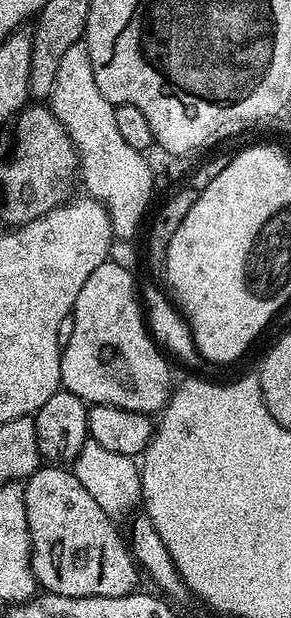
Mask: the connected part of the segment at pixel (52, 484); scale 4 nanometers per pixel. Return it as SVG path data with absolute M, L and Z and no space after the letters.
M41 466L24 484L26 522L32 543L32 573L45 593L66 598L118 598L128 596L137 587L138 565L129 545L120 537L113 517L102 510L94 497L82 486L72 470L64 466Z

